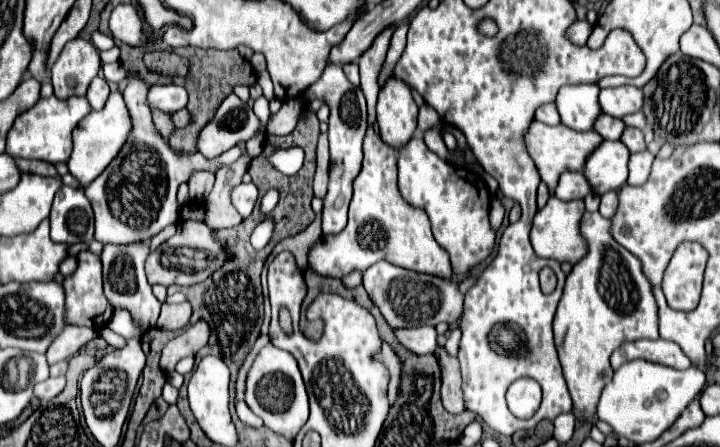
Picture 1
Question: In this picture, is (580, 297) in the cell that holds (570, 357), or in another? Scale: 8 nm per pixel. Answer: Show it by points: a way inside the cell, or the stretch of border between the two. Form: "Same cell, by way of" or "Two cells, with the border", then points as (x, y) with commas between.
Same cell, by way of (586, 327)

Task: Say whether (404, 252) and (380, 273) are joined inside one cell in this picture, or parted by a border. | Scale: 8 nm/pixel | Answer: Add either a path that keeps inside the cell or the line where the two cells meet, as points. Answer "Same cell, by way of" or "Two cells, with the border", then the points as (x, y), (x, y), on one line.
Two cells, with the border (362, 271), (380, 261), (387, 261), (407, 270), (434, 274), (443, 278), (453, 276)

